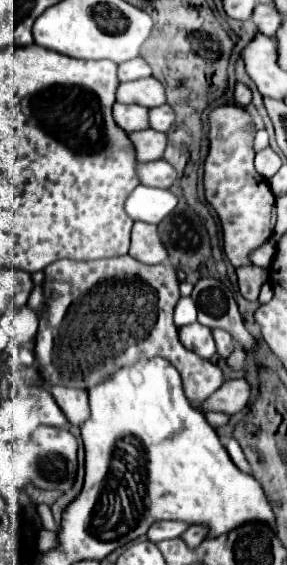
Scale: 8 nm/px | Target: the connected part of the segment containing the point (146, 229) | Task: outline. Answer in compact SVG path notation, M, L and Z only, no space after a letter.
M142 221L134 223L128 255L132 255L134 259L138 259L146 265L158 265L168 259L168 253L164 251L164 245L160 243L156 225L142 223Z

